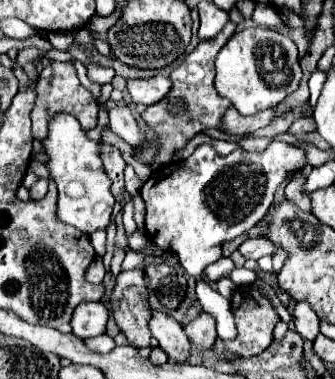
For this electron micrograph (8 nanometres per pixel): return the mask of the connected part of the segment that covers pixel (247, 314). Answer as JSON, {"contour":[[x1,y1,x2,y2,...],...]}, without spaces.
{"contour":[[246,284,246,286,236,286,234,292,232,292,232,316,236,318,236,330,238,330,238,336,234,340,222,340,222,338,216,338,214,346,212,346,212,354,214,356,228,356,232,354,234,358,242,356,254,356,262,350,266,350,270,344,272,344,272,330,274,326,280,322,280,316,272,304,270,298,266,298,258,286,254,284]]}

